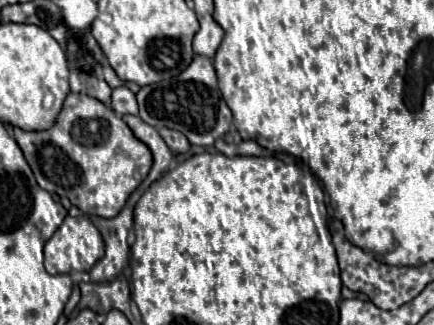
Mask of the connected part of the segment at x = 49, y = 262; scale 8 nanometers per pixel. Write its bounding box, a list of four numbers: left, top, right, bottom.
[45,217,103,275]

